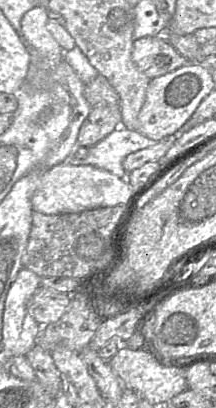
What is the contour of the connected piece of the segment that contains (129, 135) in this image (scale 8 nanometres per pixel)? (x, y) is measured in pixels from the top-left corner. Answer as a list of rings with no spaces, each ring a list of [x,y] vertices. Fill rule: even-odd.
[[[118,127],[103,140],[90,147],[85,159],[73,158],[76,165],[91,165],[109,171],[129,184],[129,173],[125,172],[122,163],[125,157],[133,152],[151,147],[157,142],[137,131]]]

